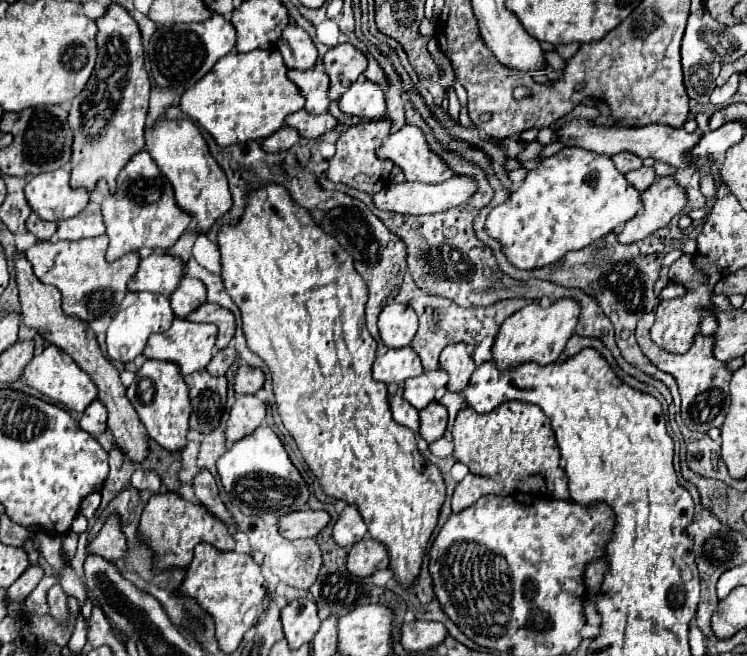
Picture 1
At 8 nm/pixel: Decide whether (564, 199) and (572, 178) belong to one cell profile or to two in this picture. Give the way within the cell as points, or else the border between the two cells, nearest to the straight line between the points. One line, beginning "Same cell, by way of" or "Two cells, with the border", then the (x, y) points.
Same cell, by way of (574, 187)

